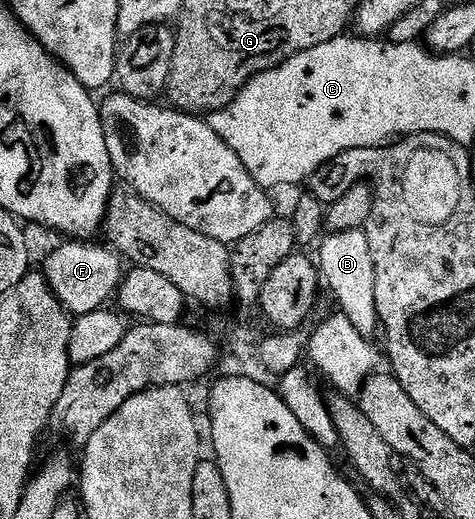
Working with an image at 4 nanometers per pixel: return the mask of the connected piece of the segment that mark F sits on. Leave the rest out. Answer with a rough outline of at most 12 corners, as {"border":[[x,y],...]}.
{"border":[[56,245],[41,273],[72,316],[104,309],[125,266],[106,245]]}

